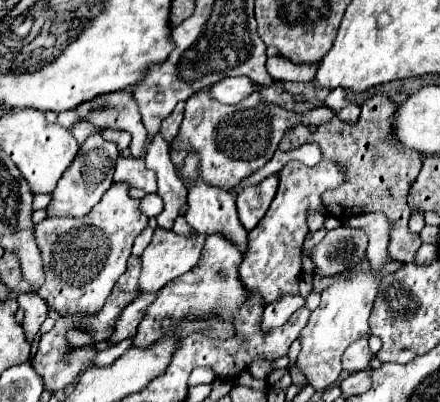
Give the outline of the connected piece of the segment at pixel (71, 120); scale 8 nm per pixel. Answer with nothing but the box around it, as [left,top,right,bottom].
[57,110,81,130]

